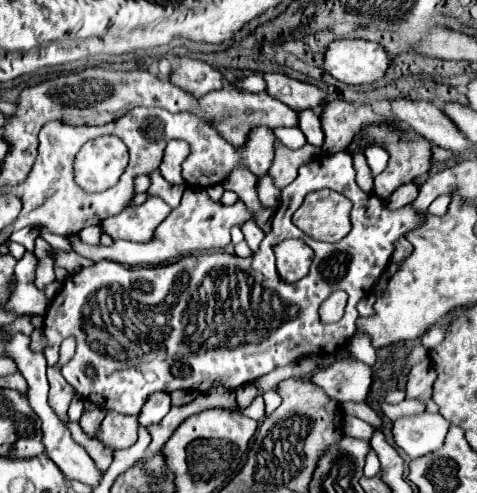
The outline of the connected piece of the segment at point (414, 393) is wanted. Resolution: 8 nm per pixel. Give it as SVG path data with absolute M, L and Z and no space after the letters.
M422 361L412 367L408 375L408 385L406 385L406 397L412 399L430 399L432 397L432 385L436 381L436 371L432 369L430 361Z

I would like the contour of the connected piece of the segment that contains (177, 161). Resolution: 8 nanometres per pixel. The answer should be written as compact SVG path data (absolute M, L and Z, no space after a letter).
M172 149L164 151L162 163L160 163L160 173L164 175L164 179L172 185L180 185L184 183L182 175L180 175L180 165L186 159L186 153L172 153Z

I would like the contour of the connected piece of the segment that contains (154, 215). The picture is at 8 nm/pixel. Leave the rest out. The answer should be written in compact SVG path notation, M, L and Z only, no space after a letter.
M148 197L142 205L130 205L122 213L104 219L102 231L112 239L128 239L136 243L150 241L156 227L168 217L170 207L160 197Z

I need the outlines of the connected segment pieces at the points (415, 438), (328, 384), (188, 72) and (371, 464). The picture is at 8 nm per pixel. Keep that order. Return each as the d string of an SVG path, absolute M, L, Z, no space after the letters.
M420 413L394 421L392 433L400 449L404 449L410 459L428 455L444 443L450 423L440 413Z
M336 361L330 367L324 367L314 373L312 383L320 385L328 397L338 403L346 401L366 401L374 381L372 369L362 361Z
M184 57L184 59L180 59L180 67L172 73L170 83L198 99L210 91L222 89L222 75L220 75L220 71L212 69L204 61Z
M370 451L370 453L368 453L368 457L366 457L364 475L366 475L366 477L376 477L376 473L380 473L380 461L378 461L376 453L374 453L374 451Z

